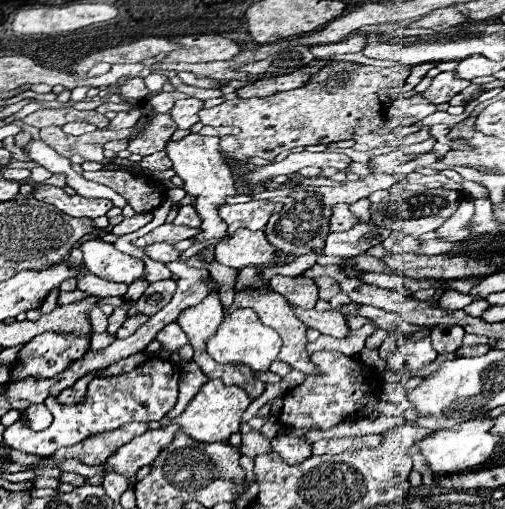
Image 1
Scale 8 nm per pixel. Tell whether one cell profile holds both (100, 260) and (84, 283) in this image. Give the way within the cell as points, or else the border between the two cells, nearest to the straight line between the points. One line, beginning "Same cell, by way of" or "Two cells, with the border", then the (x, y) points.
Two cells, with the border (84, 272), (92, 273), (96, 276), (101, 276), (102, 278), (104, 278), (104, 280), (121, 282), (128, 285)

